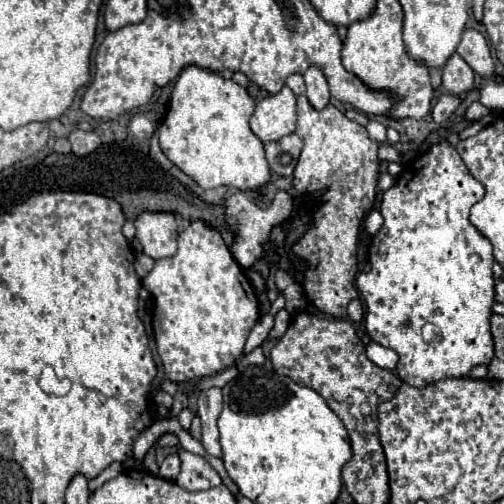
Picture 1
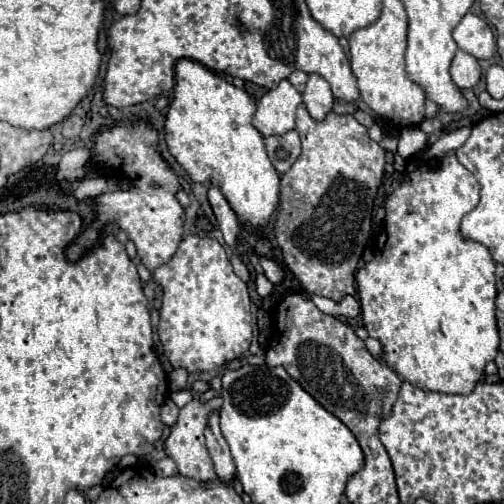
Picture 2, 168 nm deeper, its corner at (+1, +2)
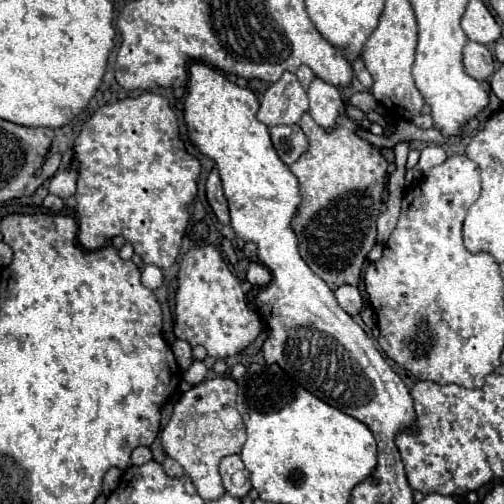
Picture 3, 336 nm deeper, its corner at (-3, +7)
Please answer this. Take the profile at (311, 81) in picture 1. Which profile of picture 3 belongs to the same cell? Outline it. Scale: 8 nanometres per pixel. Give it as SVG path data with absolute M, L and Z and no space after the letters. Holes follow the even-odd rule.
M316 78L308 88L308 96L310 96L310 116L326 132L332 132L332 128L336 128L336 120L344 106L340 92L336 90L336 86Z

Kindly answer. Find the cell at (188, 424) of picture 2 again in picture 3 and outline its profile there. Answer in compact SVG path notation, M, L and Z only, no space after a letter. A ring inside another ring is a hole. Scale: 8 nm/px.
M230 376L204 378L200 384L182 394L178 404L174 406L168 426L162 430L162 446L166 454L184 468L186 476L196 486L196 492L206 500L214 500L224 494L218 472L220 460L228 454L238 454L242 442L246 442L246 428L240 412L236 410L236 390L238 384Z

